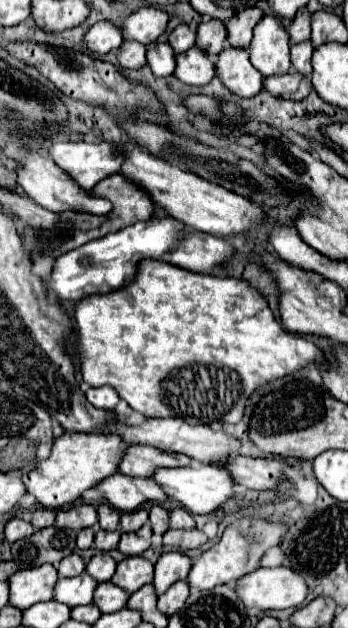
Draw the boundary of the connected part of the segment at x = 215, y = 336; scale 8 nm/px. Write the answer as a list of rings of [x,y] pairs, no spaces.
[[[142,260],[138,264],[138,272],[134,276],[134,280],[114,292],[108,294],[92,294],[82,298],[76,308],[74,308],[74,322],[76,322],[76,348],[78,348],[78,358],[80,358],[80,372],[86,384],[90,386],[112,386],[118,396],[122,400],[126,400],[130,404],[130,408],[134,408],[136,412],[148,416],[148,418],[182,418],[190,424],[212,424],[212,422],[238,422],[242,418],[244,412],[244,404],[248,400],[248,396],[262,384],[266,384],[268,380],[286,376],[286,374],[294,374],[296,370],[300,370],[304,364],[308,362],[322,362],[324,356],[322,352],[308,342],[306,338],[292,334],[288,330],[284,330],[272,310],[268,308],[266,300],[262,298],[262,294],[258,290],[254,290],[250,284],[246,284],[244,280],[238,278],[230,278],[230,276],[210,276],[210,274],[198,274],[198,272],[190,272],[178,266],[170,266],[168,262],[162,260]]]

